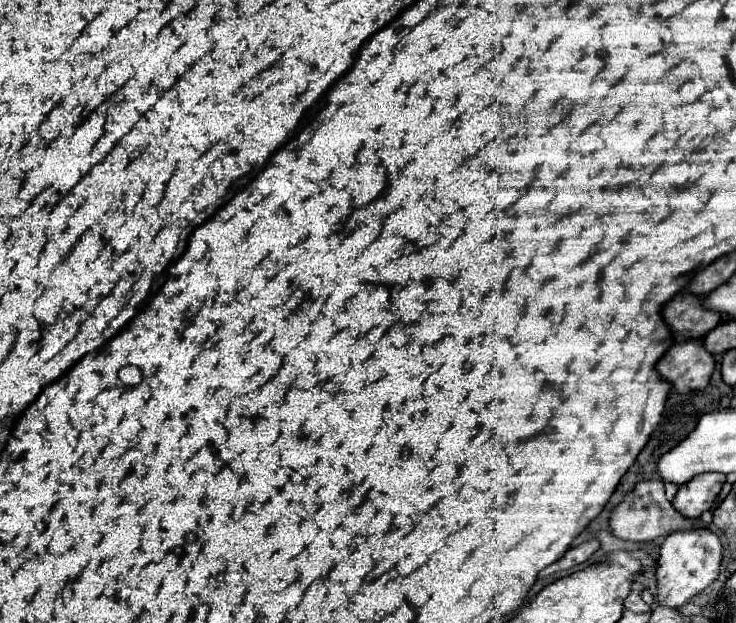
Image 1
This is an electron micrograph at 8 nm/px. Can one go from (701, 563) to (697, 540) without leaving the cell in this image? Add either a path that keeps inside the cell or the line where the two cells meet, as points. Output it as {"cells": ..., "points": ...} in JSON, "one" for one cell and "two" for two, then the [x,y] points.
{"cells":"one","points":[[685,550]]}

